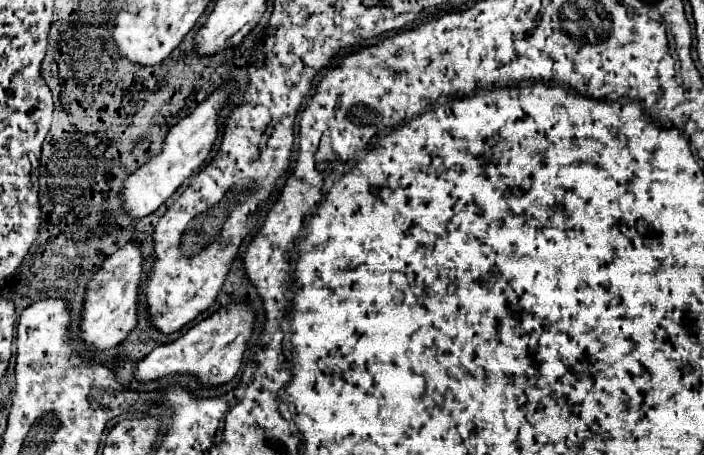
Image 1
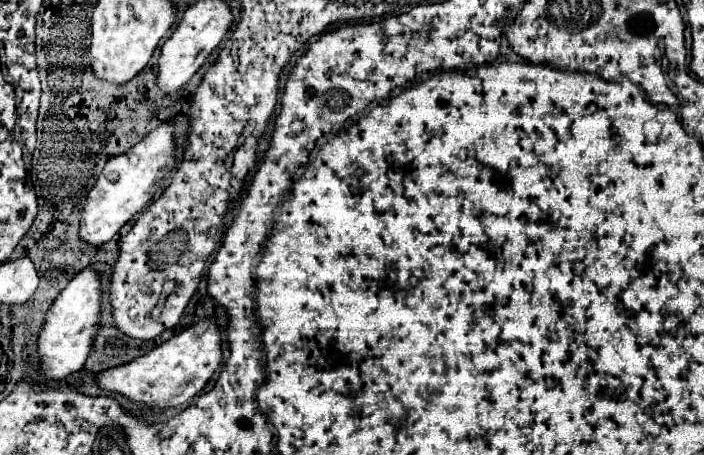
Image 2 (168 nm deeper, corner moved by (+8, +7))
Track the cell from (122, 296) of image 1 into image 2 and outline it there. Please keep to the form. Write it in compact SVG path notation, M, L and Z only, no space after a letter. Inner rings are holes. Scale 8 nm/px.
M90 265L74 275L74 279L56 297L54 305L46 313L44 327L38 337L40 365L46 377L64 379L66 375L84 367L100 329L100 313L102 313L102 277Z

